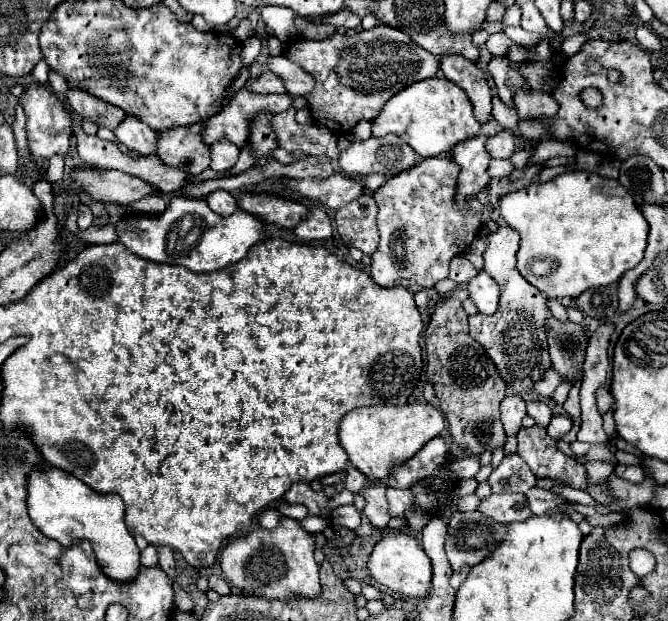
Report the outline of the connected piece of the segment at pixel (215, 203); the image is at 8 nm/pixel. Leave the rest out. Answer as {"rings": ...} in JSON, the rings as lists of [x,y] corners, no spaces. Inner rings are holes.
{"rings":[[[215,190],[207,196],[207,204],[213,212],[221,214],[221,216],[231,216],[237,210],[237,202],[233,198],[233,194],[229,194],[227,190]]]}

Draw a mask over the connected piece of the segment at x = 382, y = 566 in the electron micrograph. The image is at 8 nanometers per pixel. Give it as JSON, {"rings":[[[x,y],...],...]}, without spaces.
{"rings":[[[387,532],[383,536],[383,540],[377,542],[377,546],[373,548],[373,554],[369,558],[369,570],[379,584],[387,586],[389,590],[393,590],[401,596],[423,598],[423,596],[427,596],[427,592],[431,588],[433,568],[431,568],[429,556],[423,552],[423,546],[413,536],[407,536],[403,532]]]}

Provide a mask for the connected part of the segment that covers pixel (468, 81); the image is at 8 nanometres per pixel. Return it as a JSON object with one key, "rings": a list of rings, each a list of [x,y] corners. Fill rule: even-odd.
{"rings":[[[443,56],[441,62],[441,70],[445,74],[447,80],[455,82],[459,88],[465,90],[465,94],[469,96],[471,104],[473,104],[473,112],[475,118],[481,124],[487,124],[493,116],[491,116],[491,90],[489,84],[483,76],[483,72],[469,60],[465,60],[463,56]]]}

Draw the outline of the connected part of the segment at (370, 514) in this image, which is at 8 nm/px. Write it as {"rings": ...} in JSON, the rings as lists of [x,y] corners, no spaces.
{"rings":[[[375,482],[375,484],[369,484],[369,488],[365,488],[365,492],[363,492],[363,498],[365,498],[365,516],[377,528],[385,528],[387,522],[389,522],[385,490],[387,490],[385,484]]]}

